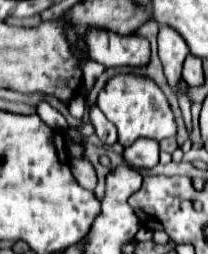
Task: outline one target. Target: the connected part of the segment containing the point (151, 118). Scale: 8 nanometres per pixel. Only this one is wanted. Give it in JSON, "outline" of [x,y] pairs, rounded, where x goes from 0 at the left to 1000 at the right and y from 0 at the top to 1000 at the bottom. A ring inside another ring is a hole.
{"outline":[[[673,291],[538,299],[471,370],[471,417],[500,441],[500,457],[558,496],[567,559],[587,575],[625,575],[663,543],[779,551],[808,535],[846,535],[856,504],[846,504],[837,441],[798,394],[788,362],[769,354],[769,339],[712,299],[673,299]]]}

